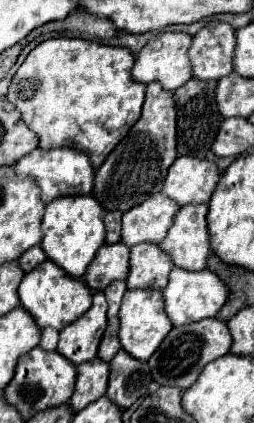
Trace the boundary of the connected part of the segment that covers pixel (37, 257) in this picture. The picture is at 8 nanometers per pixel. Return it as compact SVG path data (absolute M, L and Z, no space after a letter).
M37 244L37 246L29 248L29 250L21 256L21 268L23 268L25 272L29 272L29 270L33 270L35 266L39 266L45 258L47 258L47 256L45 256L41 244Z

